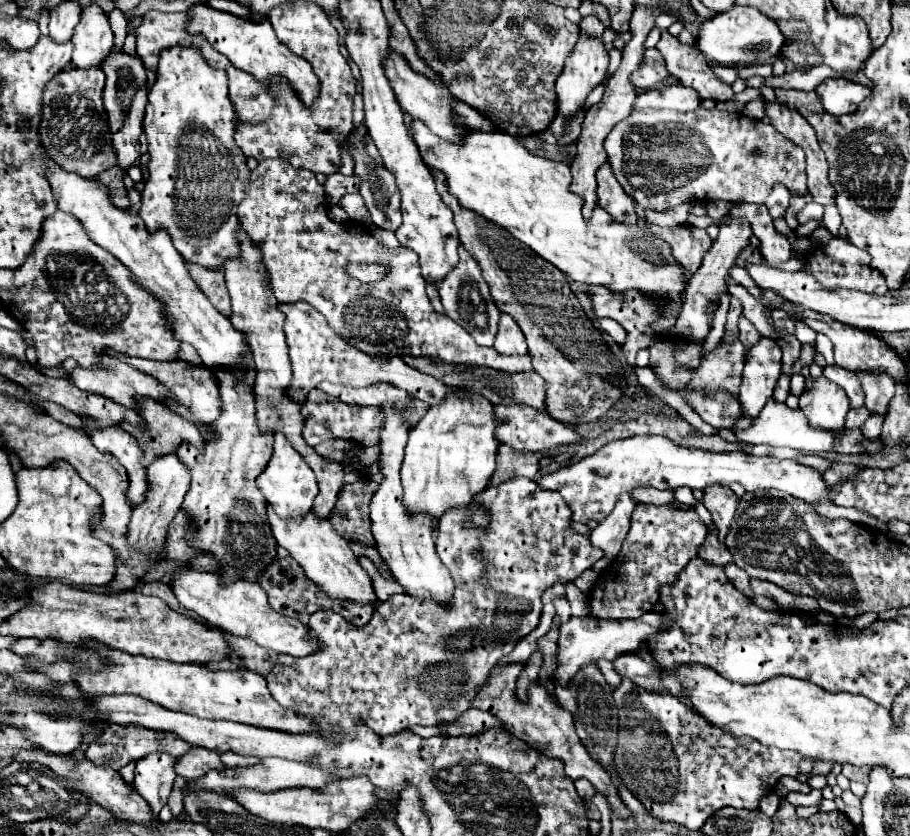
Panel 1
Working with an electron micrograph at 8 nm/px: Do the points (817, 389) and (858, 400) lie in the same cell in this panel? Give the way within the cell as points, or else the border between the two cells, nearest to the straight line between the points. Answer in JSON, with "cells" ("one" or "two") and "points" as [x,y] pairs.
{"cells":"two","points":[[823,376],[846,391],[847,397],[850,399],[851,409]]}

